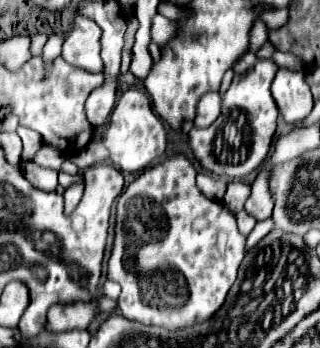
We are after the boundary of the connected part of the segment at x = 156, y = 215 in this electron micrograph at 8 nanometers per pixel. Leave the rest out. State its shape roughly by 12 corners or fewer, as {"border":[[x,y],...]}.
{"border":[[185,153],[117,197],[119,311],[213,317],[245,253]]}

